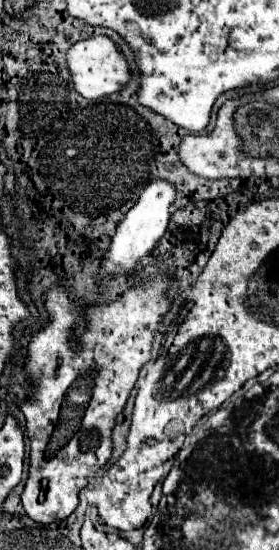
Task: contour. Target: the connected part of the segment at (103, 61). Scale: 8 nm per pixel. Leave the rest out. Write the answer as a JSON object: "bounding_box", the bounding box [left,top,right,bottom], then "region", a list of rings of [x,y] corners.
{"bounding_box":[67,36,129,100],"region":[[[95,36],[89,40],[75,42],[67,50],[67,68],[69,68],[73,88],[77,90],[77,94],[81,94],[83,98],[89,98],[89,100],[97,100],[97,98],[109,96],[113,92],[119,92],[129,80],[129,66],[125,62],[125,58],[107,36]]]}

